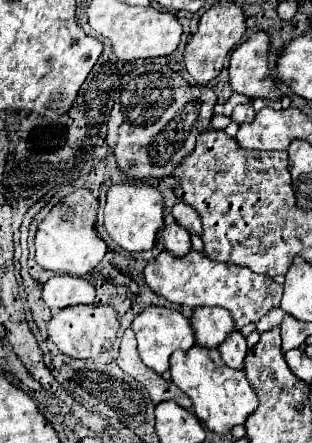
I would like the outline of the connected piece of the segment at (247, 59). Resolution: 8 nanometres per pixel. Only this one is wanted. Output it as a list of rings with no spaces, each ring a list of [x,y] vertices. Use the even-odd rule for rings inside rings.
[[[254,32],[246,42],[242,42],[230,58],[230,86],[232,90],[250,98],[270,98],[280,100],[282,90],[276,86],[270,68],[268,68],[268,50],[270,50],[270,34]]]

